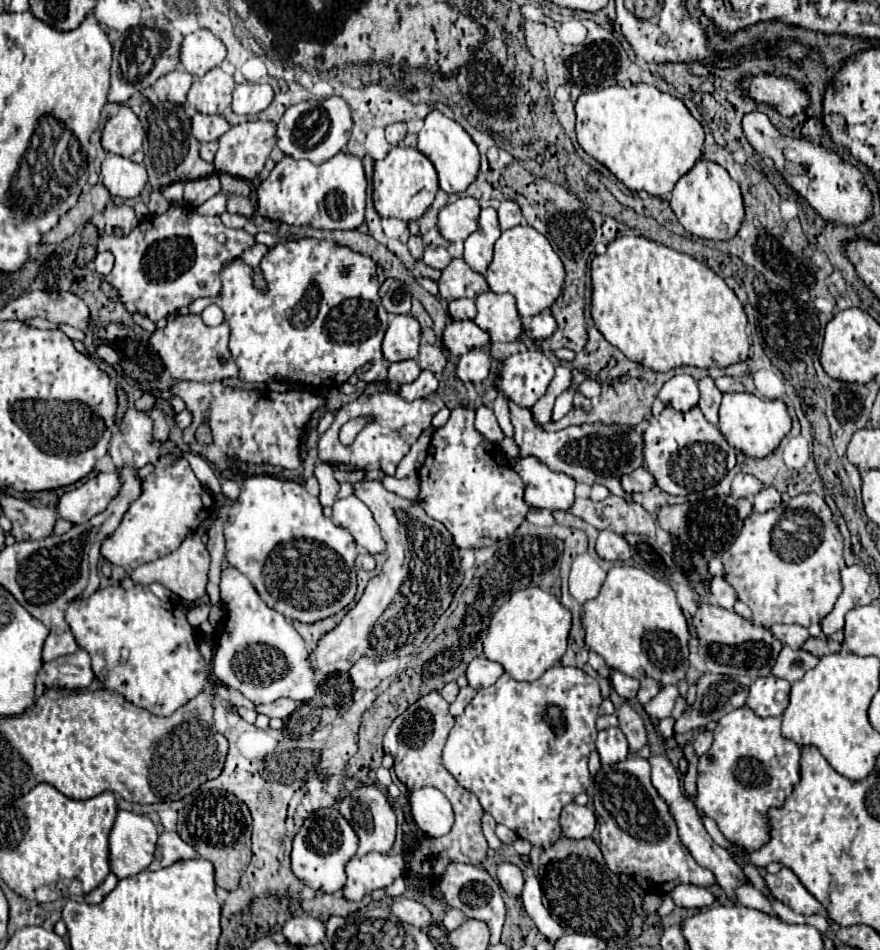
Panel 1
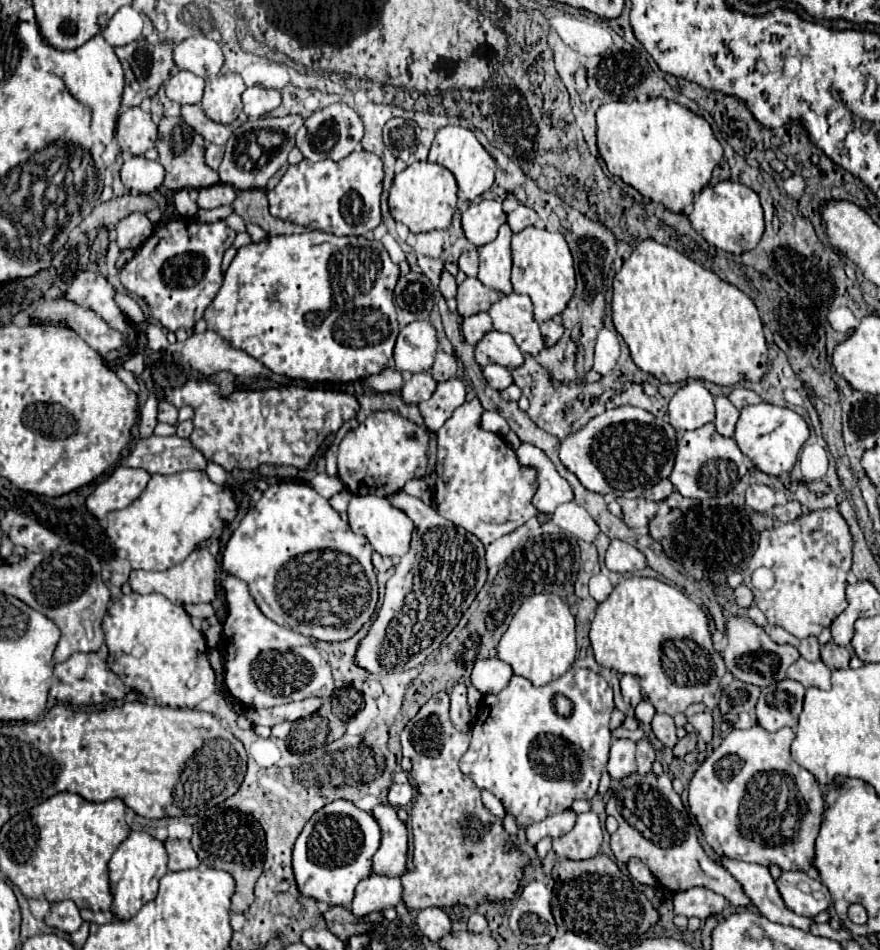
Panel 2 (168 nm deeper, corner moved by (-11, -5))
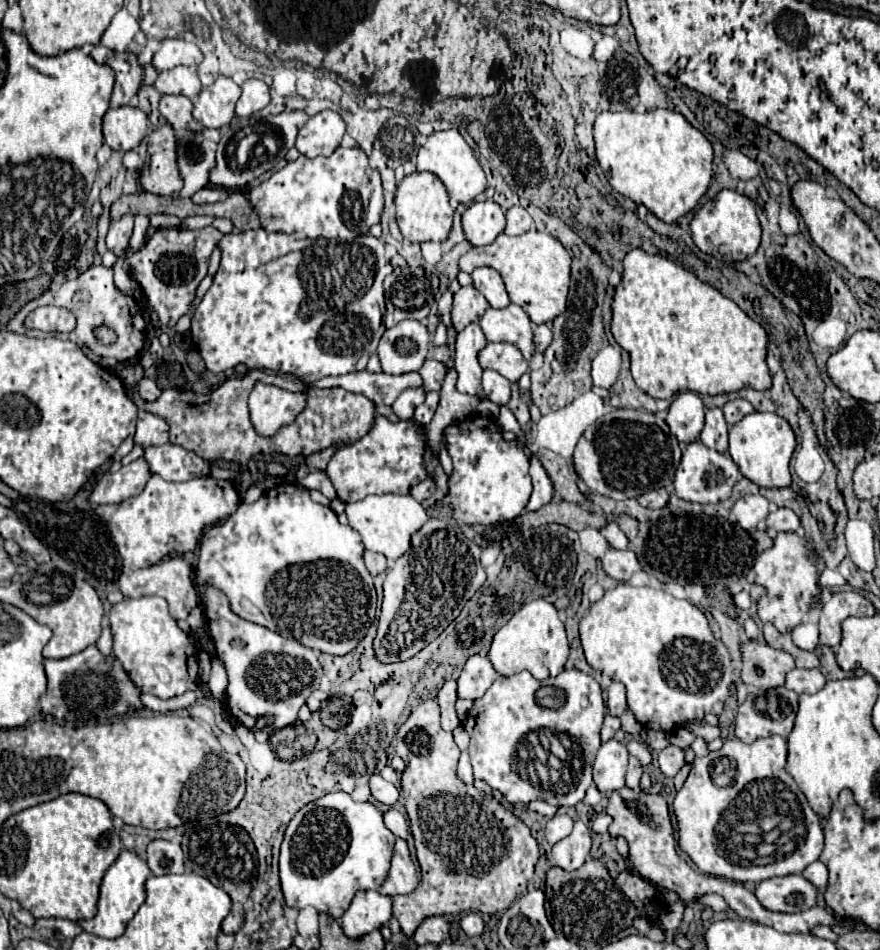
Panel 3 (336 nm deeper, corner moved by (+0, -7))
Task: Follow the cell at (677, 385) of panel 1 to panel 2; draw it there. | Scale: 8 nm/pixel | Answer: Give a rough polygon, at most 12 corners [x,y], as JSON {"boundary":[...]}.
{"boundary":[[689,379],[669,403],[669,423],[679,431],[715,419],[713,395]]}

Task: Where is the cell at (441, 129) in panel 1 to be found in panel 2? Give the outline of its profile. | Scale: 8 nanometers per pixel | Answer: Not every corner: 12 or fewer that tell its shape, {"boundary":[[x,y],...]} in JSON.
{"boundary":[[467,127],[437,131],[429,161],[447,167],[459,201],[489,191],[497,165]]}

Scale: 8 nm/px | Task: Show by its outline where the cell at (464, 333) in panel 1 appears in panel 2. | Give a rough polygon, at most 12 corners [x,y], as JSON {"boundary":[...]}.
{"boundary":[[499,331],[487,333],[477,343],[475,359],[511,371],[525,357],[515,339]]}

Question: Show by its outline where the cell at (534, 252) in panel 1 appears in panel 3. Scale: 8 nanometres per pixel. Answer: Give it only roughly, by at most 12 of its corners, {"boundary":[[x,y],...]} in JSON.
{"boundary":[[500,233],[458,261],[500,273],[536,325],[564,313],[570,255],[556,237]]}

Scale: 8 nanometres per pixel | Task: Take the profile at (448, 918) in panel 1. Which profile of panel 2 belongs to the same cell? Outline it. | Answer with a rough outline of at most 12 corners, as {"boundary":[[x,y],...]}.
{"boundary":[[473,913],[467,929],[473,933],[487,931],[487,919],[481,913]]}

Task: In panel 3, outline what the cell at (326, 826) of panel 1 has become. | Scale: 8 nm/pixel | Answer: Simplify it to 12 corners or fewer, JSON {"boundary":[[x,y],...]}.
{"boundary":[[328,793],[288,823],[286,905],[342,917],[380,889],[382,811]]}

